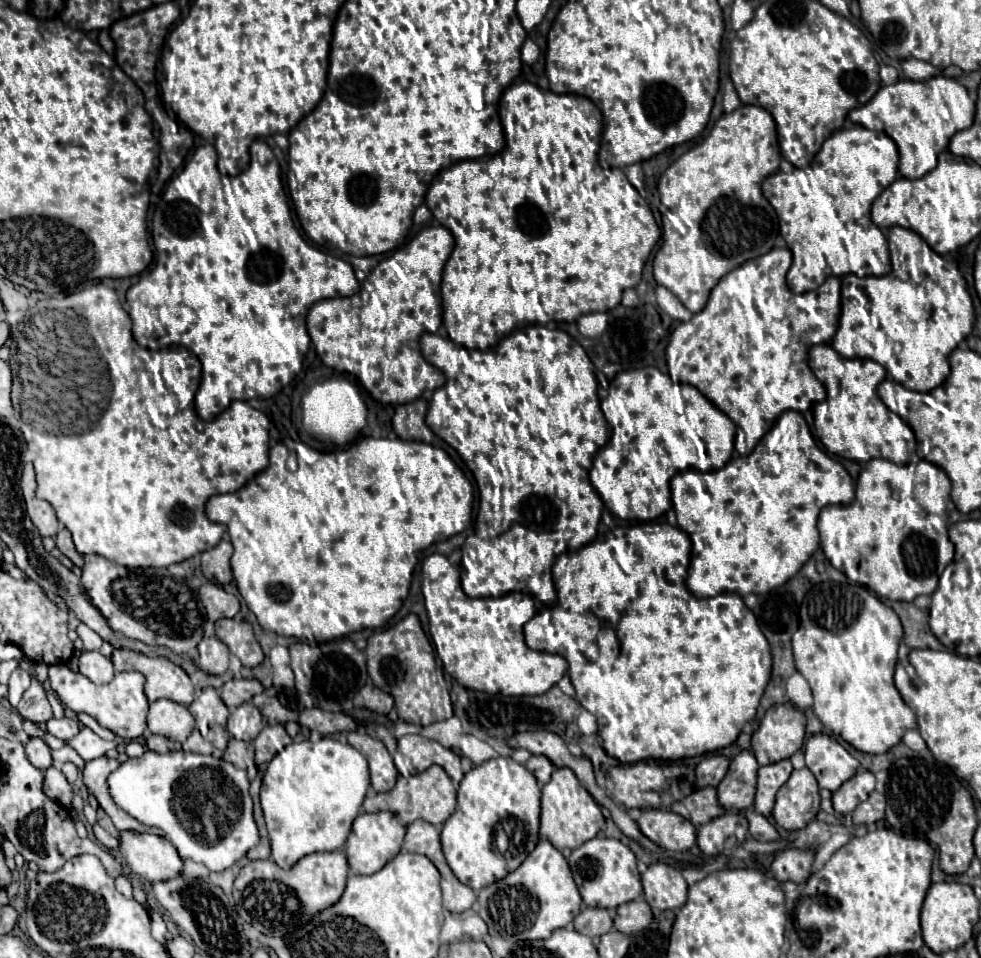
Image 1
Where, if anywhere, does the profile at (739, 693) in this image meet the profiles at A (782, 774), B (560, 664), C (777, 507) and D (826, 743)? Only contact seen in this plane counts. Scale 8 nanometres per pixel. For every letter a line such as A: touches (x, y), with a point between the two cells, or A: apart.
A: apart
B: touches (528, 645)
C: touches (688, 566)
D: apart

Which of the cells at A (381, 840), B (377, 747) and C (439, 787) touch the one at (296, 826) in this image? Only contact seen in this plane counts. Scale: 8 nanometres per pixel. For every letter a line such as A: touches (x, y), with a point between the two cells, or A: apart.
A: touches (350, 830)
B: touches (363, 757)
C: touches (363, 802)

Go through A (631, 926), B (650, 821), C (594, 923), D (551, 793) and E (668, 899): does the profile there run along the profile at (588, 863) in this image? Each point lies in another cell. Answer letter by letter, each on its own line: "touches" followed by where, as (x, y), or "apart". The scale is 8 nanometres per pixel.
A: touches (627, 901)
B: apart
C: touches (598, 907)
D: touches (586, 841)
E: touches (641, 883)

